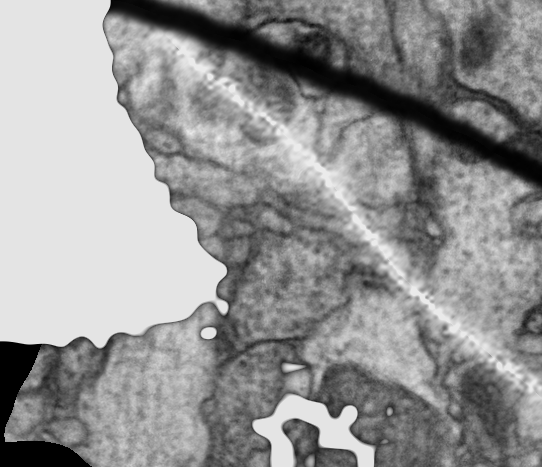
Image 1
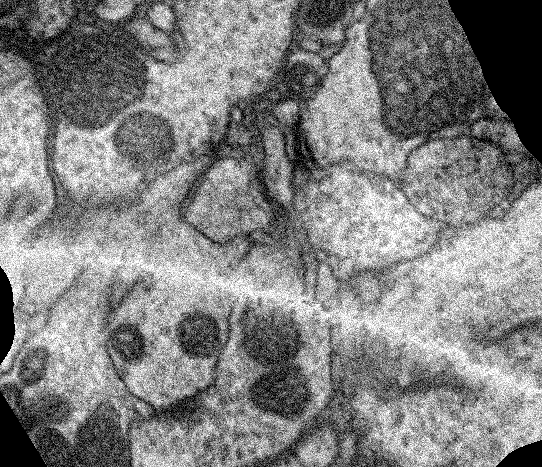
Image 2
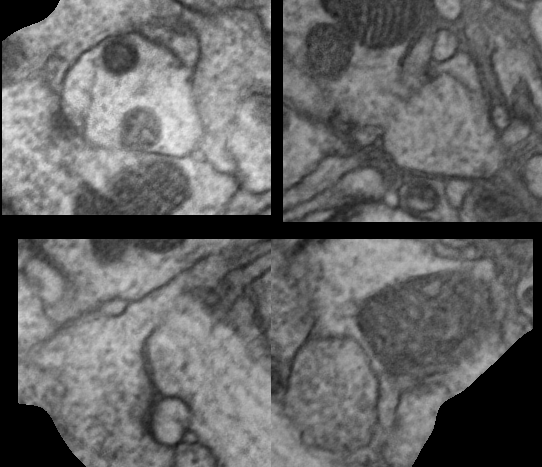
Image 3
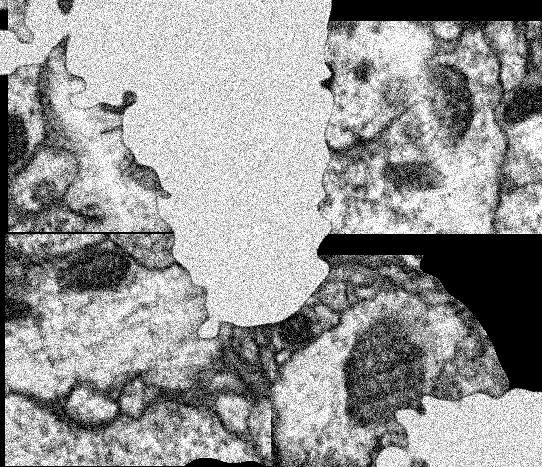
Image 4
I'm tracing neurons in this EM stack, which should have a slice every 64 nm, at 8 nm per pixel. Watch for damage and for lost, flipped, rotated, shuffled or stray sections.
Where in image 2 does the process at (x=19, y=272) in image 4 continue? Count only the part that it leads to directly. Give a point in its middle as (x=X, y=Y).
(x=370, y=289)

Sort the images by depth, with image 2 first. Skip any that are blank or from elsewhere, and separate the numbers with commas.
2, 1, 3, 4

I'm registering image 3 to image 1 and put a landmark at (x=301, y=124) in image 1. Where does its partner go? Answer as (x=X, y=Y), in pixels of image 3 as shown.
(x=199, y=174)

